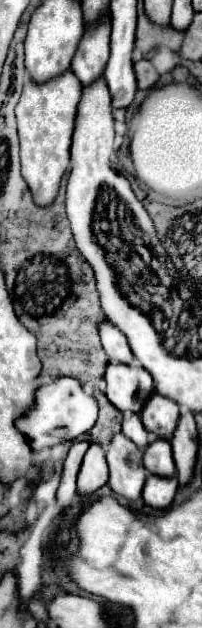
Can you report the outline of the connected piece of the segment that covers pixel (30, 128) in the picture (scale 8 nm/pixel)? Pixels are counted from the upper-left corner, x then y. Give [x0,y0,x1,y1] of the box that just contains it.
[16,69,82,205]

